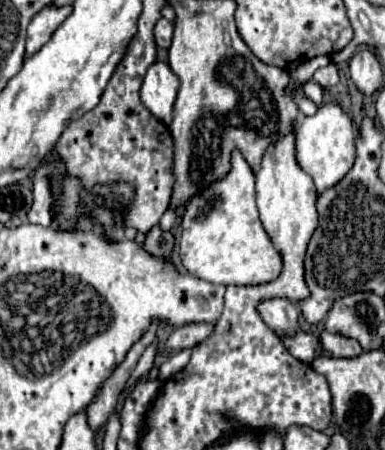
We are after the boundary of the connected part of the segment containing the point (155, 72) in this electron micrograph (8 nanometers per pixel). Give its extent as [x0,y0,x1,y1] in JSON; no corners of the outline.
[141,61,179,125]

